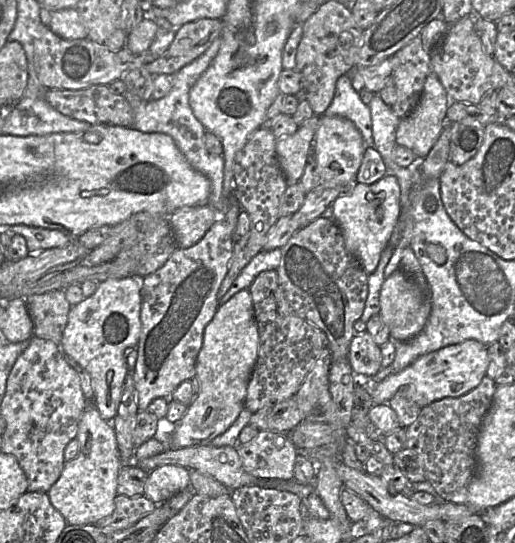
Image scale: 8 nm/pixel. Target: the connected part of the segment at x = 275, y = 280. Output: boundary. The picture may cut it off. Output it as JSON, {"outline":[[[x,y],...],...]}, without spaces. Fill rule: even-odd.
{"outline":[[[320,216],[297,230],[280,250],[278,268],[261,272],[248,288],[259,333],[259,349],[248,382],[244,408],[253,413],[249,424],[258,430],[289,432],[304,421],[293,396],[323,350],[321,331],[329,341],[331,361],[348,357],[351,340],[356,334],[353,325],[365,307],[369,274],[347,250],[343,235],[331,217]]]}

